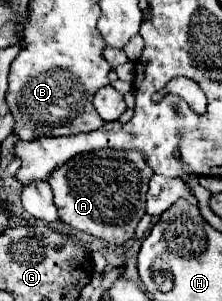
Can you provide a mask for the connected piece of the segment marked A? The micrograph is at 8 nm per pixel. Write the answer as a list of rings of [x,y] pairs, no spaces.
[[[101,149],[81,153],[49,175],[49,185],[55,195],[59,217],[69,227],[121,245],[133,237],[137,223],[145,215],[147,183],[153,169],[145,163],[141,153]]]

